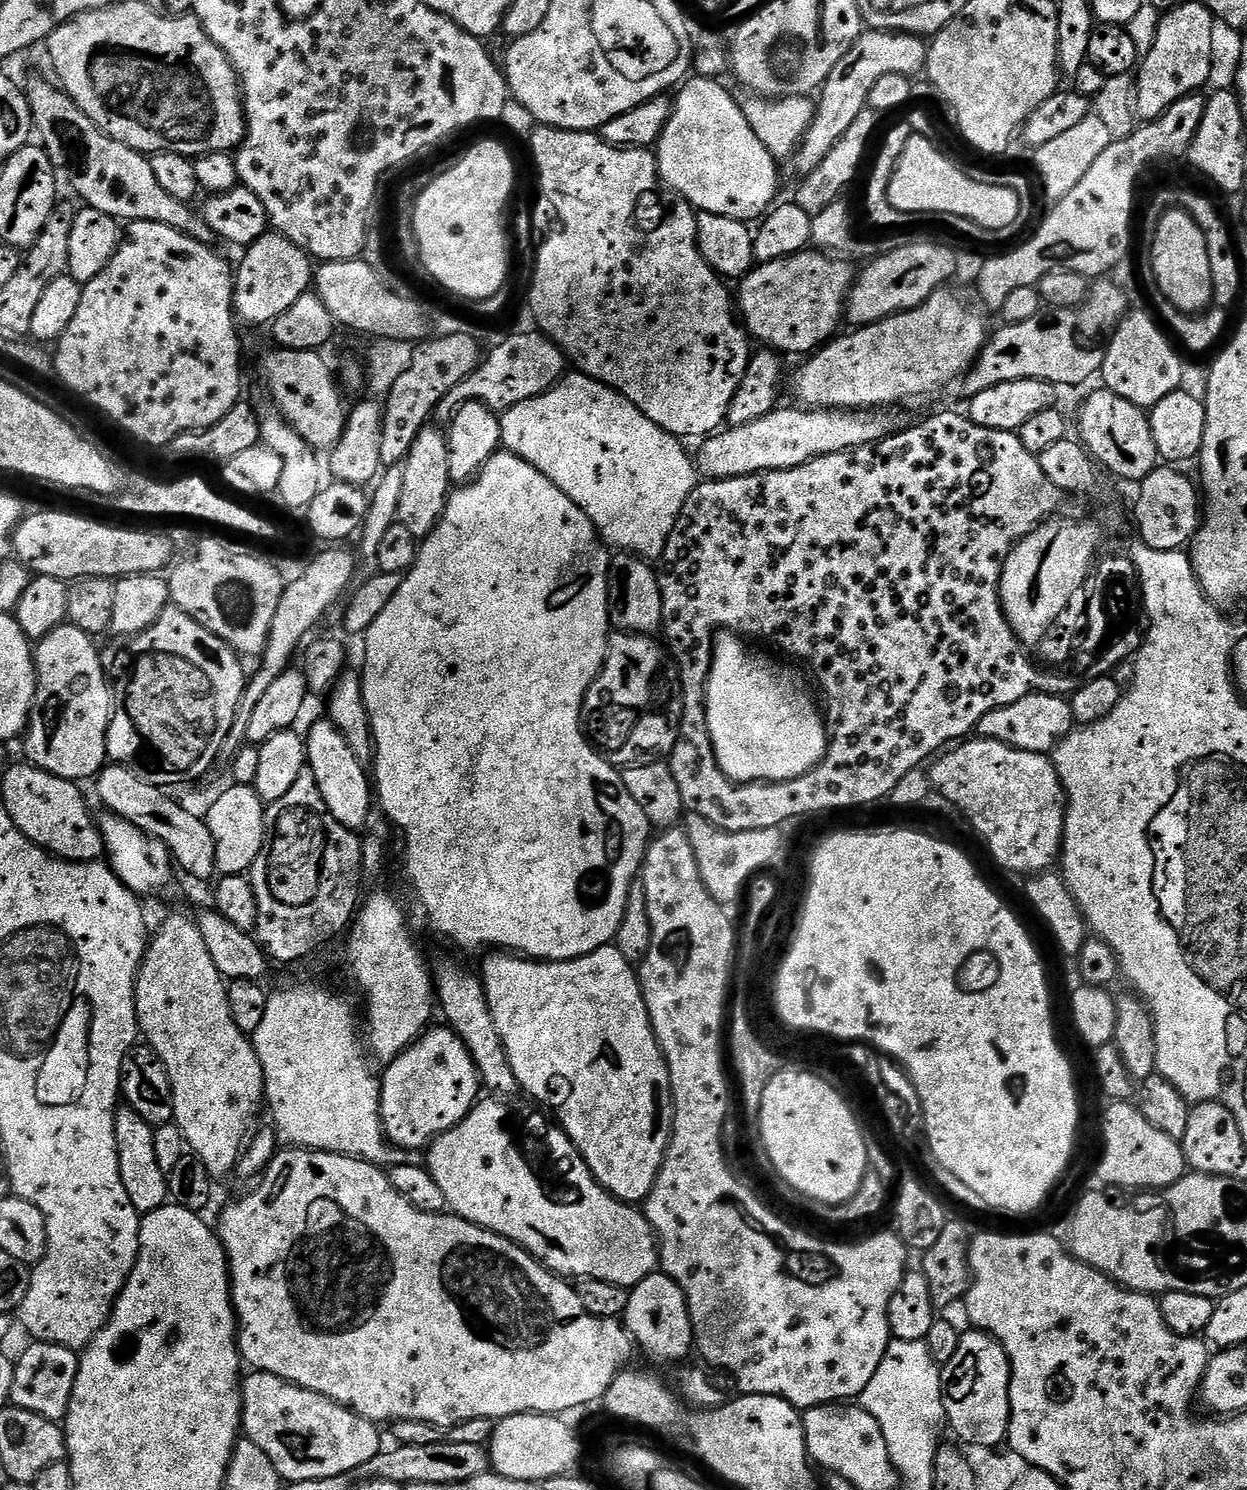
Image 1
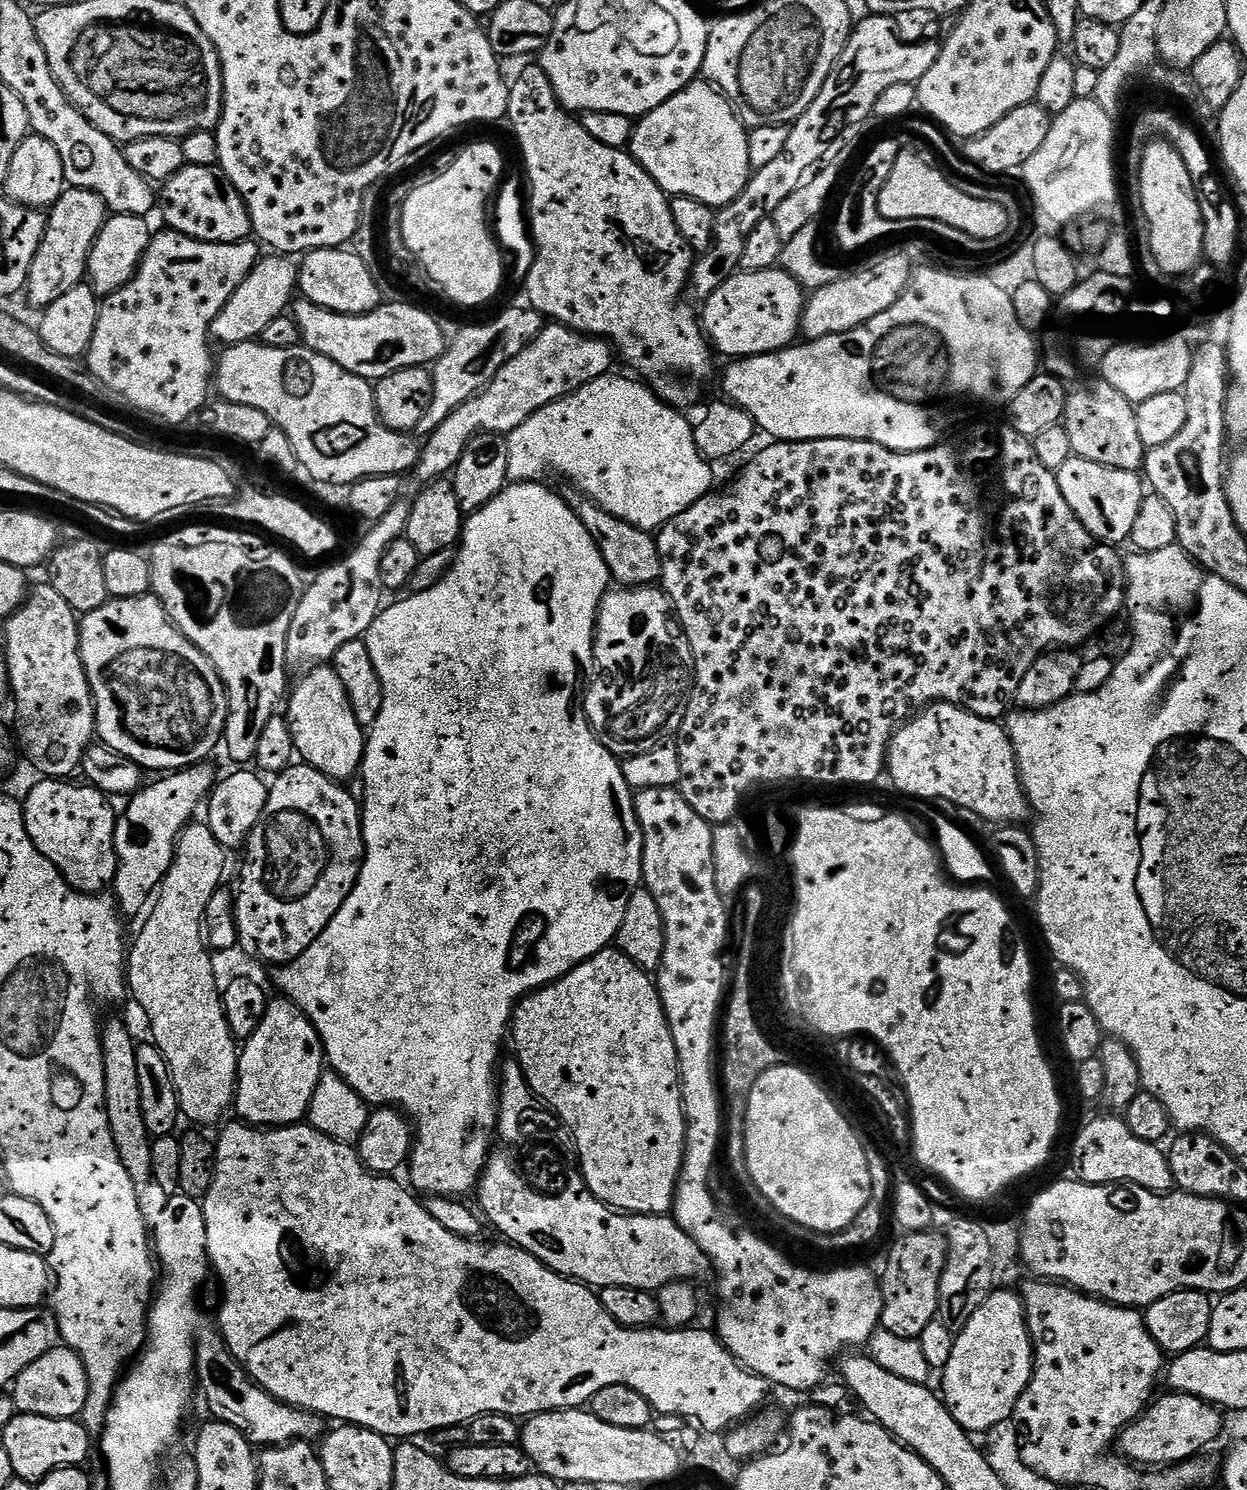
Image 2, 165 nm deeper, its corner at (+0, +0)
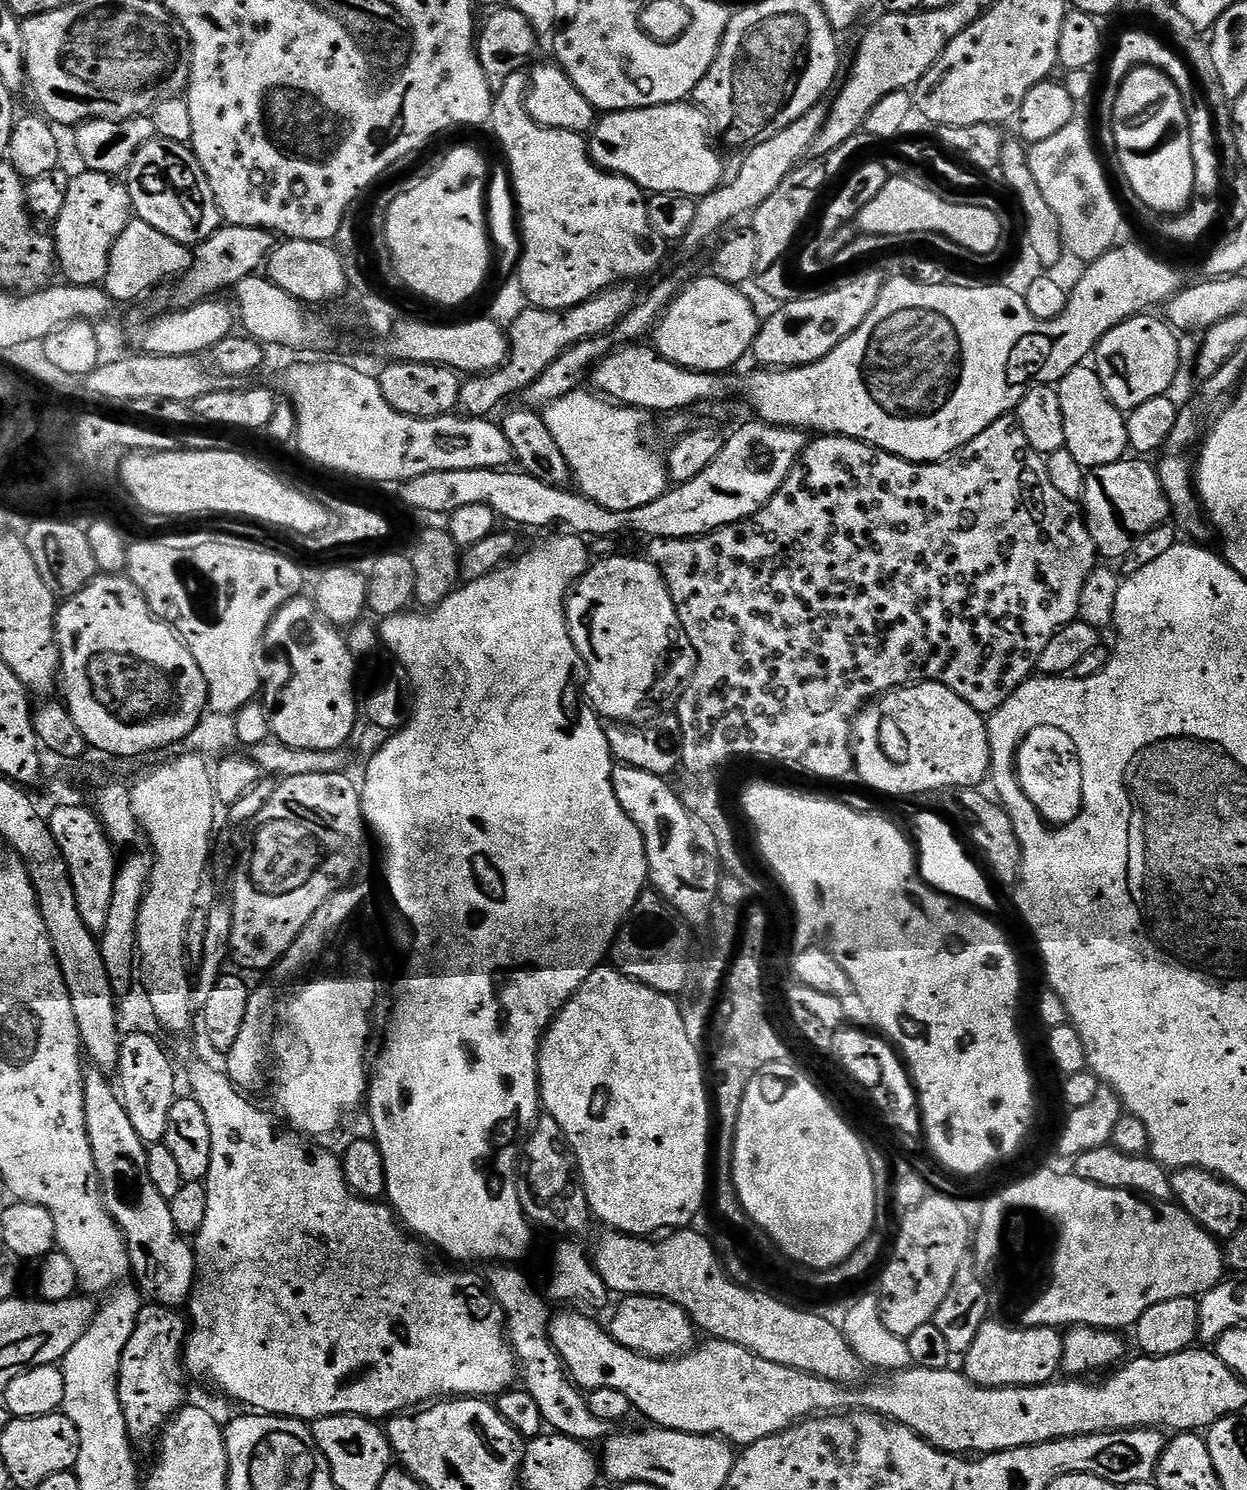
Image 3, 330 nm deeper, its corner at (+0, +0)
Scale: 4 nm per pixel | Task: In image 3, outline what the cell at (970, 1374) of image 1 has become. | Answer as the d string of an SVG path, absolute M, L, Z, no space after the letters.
M986 1320L965 1352L962 1368L968 1379L973 1384L991 1388L1036 1387L1053 1381L1063 1365L1063 1335L1054 1328L1010 1327L1000 1322Z

